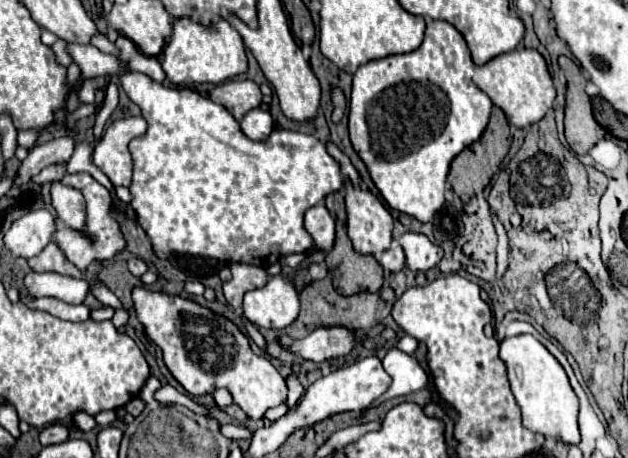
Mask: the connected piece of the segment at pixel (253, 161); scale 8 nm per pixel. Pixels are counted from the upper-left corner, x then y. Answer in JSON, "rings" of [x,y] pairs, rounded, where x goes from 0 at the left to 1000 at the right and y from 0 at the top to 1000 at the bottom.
{"rings":[[[107,94],[107,116],[126,142],[132,172],[186,164],[202,212],[225,234],[237,269],[231,295],[205,312],[215,360],[205,417],[212,426],[209,452],[218,469],[218,487],[231,500],[253,566],[266,566],[266,557],[317,557],[425,587],[454,557],[498,544],[498,517],[486,504],[482,469],[492,452],[518,439],[524,421],[540,417],[546,404],[537,352],[502,295],[438,282],[428,303],[400,308],[358,234],[307,194],[266,190],[231,159],[205,155],[183,120],[161,116],[148,98]]]}

